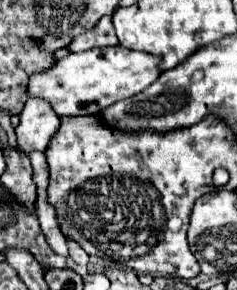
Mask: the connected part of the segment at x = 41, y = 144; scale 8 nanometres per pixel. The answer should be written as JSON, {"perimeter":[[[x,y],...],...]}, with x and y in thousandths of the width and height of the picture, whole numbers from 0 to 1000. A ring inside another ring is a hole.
{"perimeter":[[[135,338],[127,352],[110,352],[101,379],[84,386],[84,428],[68,434],[68,490],[76,490],[76,510],[110,531],[127,524],[186,524],[219,483],[219,469],[236,462],[236,448],[253,441],[253,407],[211,379],[211,366],[194,366],[194,352],[177,345],[152,345]]]}

